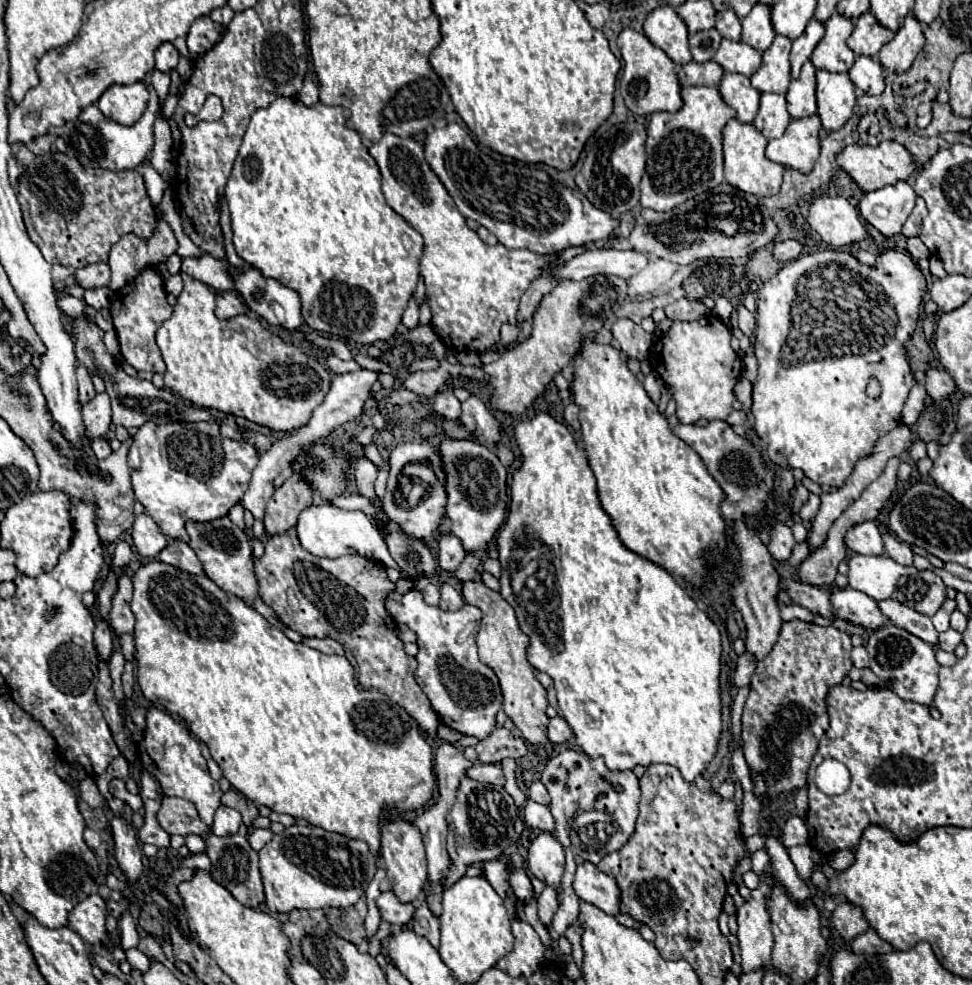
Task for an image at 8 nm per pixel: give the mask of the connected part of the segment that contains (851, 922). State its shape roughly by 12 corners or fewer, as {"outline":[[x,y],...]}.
{"outline":[[838,901],[832,923],[846,941],[870,929],[862,909]]}

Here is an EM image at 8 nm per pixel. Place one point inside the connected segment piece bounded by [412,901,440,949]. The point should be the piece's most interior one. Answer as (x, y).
(425, 924)

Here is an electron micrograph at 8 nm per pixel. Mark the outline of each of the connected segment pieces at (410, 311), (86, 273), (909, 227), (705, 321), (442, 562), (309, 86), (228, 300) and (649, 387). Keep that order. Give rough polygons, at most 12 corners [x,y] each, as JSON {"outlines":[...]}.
{"outlines":[[[410,299],[402,317],[402,325],[408,329],[418,327],[418,303]],[[106,263],[76,269],[76,283],[82,289],[104,287],[110,281]],[[918,197],[914,211],[902,227],[902,235],[916,237],[922,219],[928,215],[926,203]],[[714,315],[652,349],[682,423],[732,413],[742,359]],[[452,533],[438,537],[438,565],[456,571],[466,551]],[[304,81],[298,97],[306,107],[318,103],[318,87]],[[234,291],[216,293],[216,317],[230,319],[246,313]],[[646,375],[644,389],[654,403],[660,401],[660,379]]]}

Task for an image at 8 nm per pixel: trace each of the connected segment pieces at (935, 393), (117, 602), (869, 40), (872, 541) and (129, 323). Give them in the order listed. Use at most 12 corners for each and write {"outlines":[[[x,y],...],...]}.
{"outlines":[[[944,369],[926,371],[926,391],[934,401],[946,399],[956,385]],[[118,577],[110,621],[116,635],[134,631],[132,581]],[[870,11],[856,19],[848,47],[856,55],[876,57],[894,31]],[[874,521],[850,527],[844,543],[852,553],[882,555]],[[154,265],[110,303],[122,359],[166,373],[156,329],[170,319]]]}

